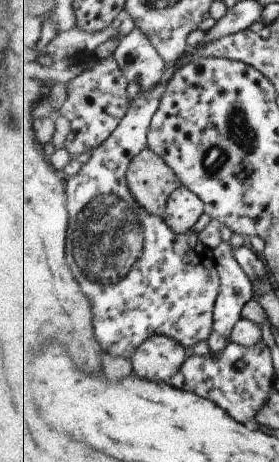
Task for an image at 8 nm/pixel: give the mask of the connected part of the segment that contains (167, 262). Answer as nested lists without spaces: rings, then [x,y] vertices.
[[[177,63],[170,64],[166,67],[162,77],[162,82],[154,87],[154,90],[141,92],[132,100],[131,106],[128,109],[128,114],[121,120],[120,126],[117,127],[115,133],[109,138],[103,146],[92,152],[88,162],[84,164],[79,172],[71,176],[68,181],[68,210],[70,215],[69,235],[68,235],[68,251],[67,259],[73,275],[76,280],[81,283],[82,290],[88,296],[92,303],[92,311],[94,315],[94,326],[97,327],[97,339],[101,339],[101,345],[105,347],[105,351],[109,351],[111,355],[132,359],[136,354],[138,347],[153,336],[167,336],[179,342],[184,348],[193,347],[199,341],[208,341],[213,335],[214,330],[214,311],[216,308],[216,299],[219,297],[222,288],[217,262],[214,256],[214,249],[202,245],[201,239],[197,238],[196,233],[187,232],[186,234],[178,234],[169,227],[169,224],[162,218],[150,214],[132,194],[128,186],[128,171],[133,161],[137,159],[140,153],[148,147],[148,133],[152,125],[153,116],[160,109],[160,101],[167,89],[168,83],[173,79],[173,76],[178,70]]]

